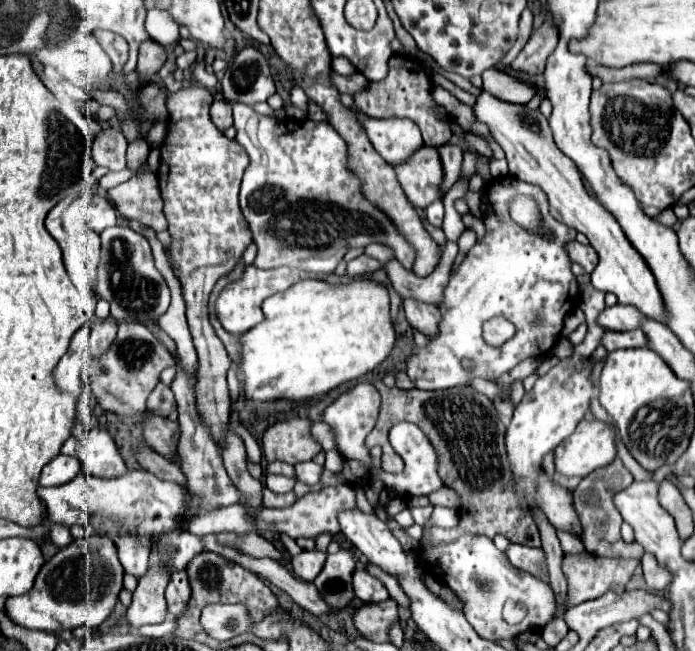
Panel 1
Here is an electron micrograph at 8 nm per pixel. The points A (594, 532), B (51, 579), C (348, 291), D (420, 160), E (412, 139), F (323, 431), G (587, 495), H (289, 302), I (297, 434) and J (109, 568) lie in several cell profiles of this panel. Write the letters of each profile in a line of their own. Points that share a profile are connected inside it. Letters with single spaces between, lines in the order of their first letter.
A G
B J
C H
D
E
F
I

